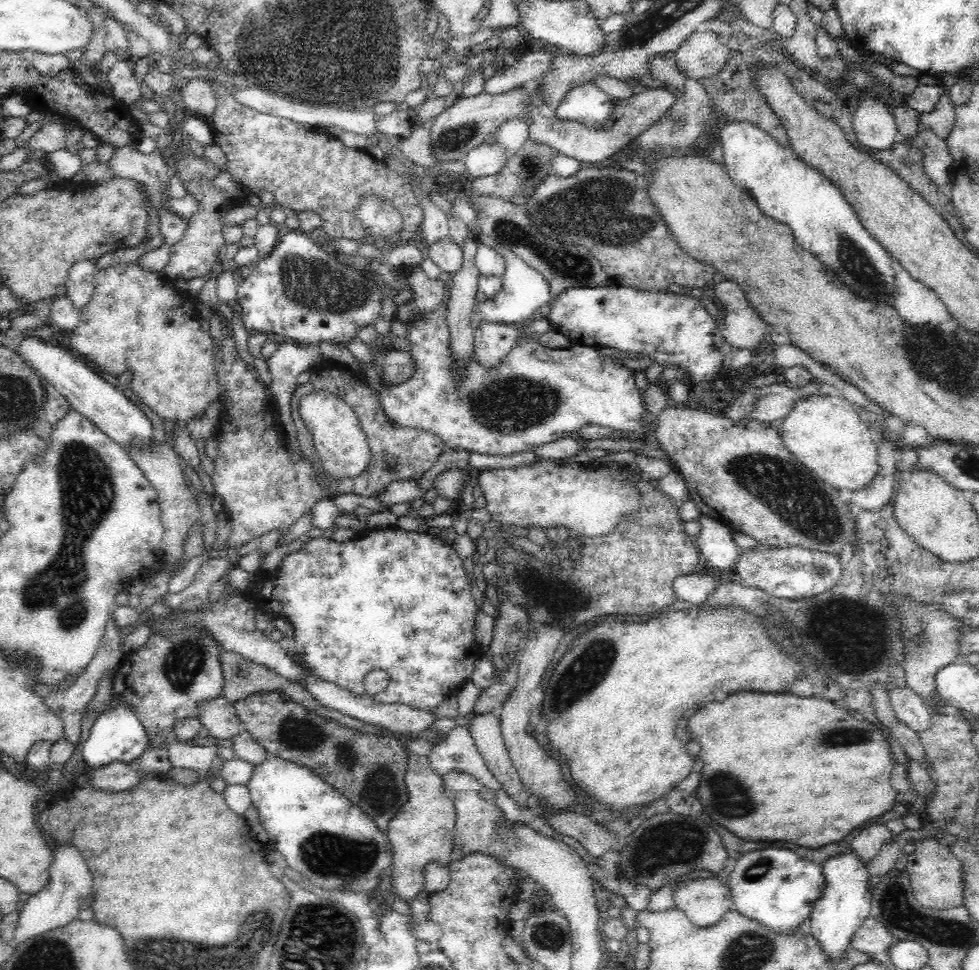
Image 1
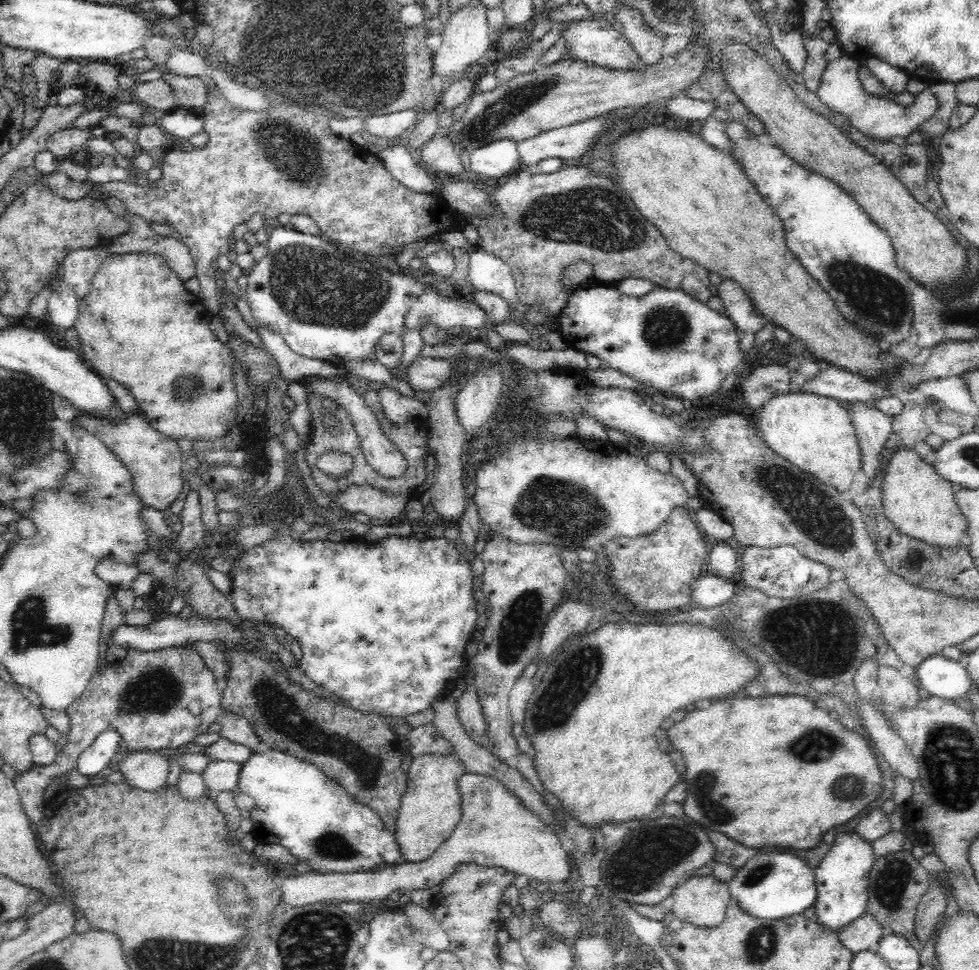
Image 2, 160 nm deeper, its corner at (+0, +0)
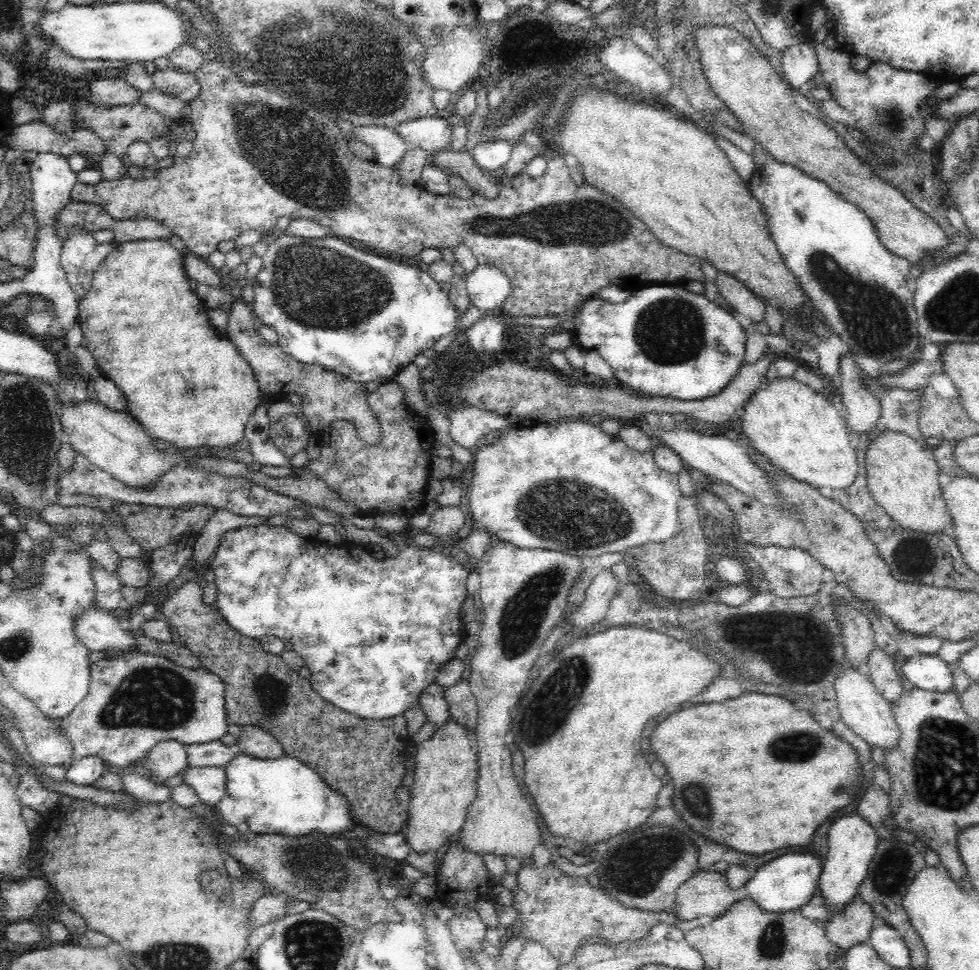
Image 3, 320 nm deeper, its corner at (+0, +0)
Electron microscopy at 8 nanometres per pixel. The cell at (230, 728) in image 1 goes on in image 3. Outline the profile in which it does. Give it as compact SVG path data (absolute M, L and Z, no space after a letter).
M246 725L239 736L238 745L242 753L262 760L276 759L286 755L278 739L257 726Z

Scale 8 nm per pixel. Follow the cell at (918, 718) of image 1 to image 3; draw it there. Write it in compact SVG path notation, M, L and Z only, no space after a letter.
M878 645L870 652L868 665L873 675L871 681L883 699L889 702L902 694L902 678L897 675L894 658L884 653Z

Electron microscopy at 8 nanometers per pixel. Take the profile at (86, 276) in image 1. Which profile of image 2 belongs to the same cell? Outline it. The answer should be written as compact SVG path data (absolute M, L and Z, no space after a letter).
M98 246L72 250L64 256L62 279L72 287L79 299L90 292L93 276L108 254L106 246Z

